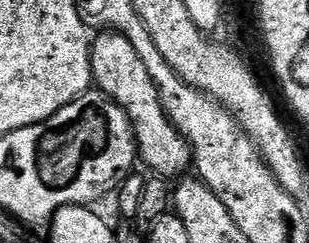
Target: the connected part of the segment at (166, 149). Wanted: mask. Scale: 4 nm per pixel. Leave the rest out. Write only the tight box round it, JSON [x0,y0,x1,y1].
[90,31,192,177]

